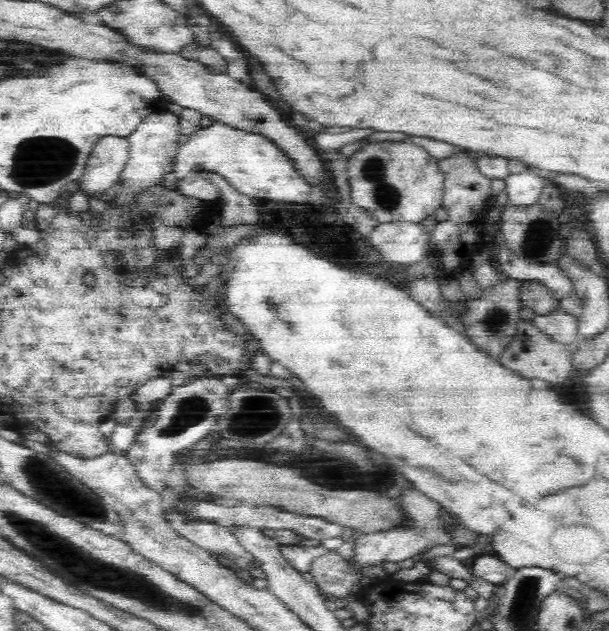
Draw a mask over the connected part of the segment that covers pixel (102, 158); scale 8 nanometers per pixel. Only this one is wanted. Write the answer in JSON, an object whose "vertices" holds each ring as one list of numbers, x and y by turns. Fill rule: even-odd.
{"vertices":[[108,134,100,137,94,143,92,152,90,152,86,168,82,177,79,178,78,188,82,189,88,196,101,198,109,196,120,184,120,175,130,159,131,150,132,145,130,144,129,137,126,135]]}

